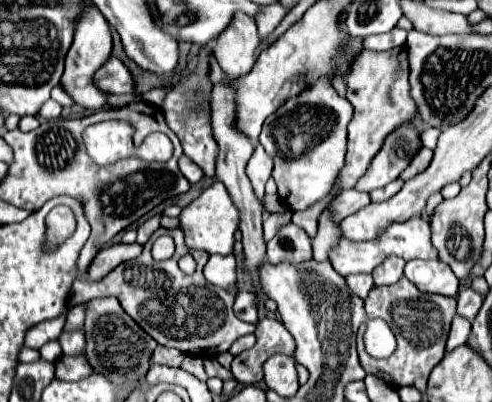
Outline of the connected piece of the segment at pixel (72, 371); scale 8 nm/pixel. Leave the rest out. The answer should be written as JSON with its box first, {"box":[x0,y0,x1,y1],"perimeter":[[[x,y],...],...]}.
{"box":[56,353,92,381],"perimeter":[[[84,353],[78,357],[60,357],[56,361],[56,379],[62,381],[78,381],[82,377],[88,377],[92,373],[92,369],[88,367],[88,361],[84,359]]]}

